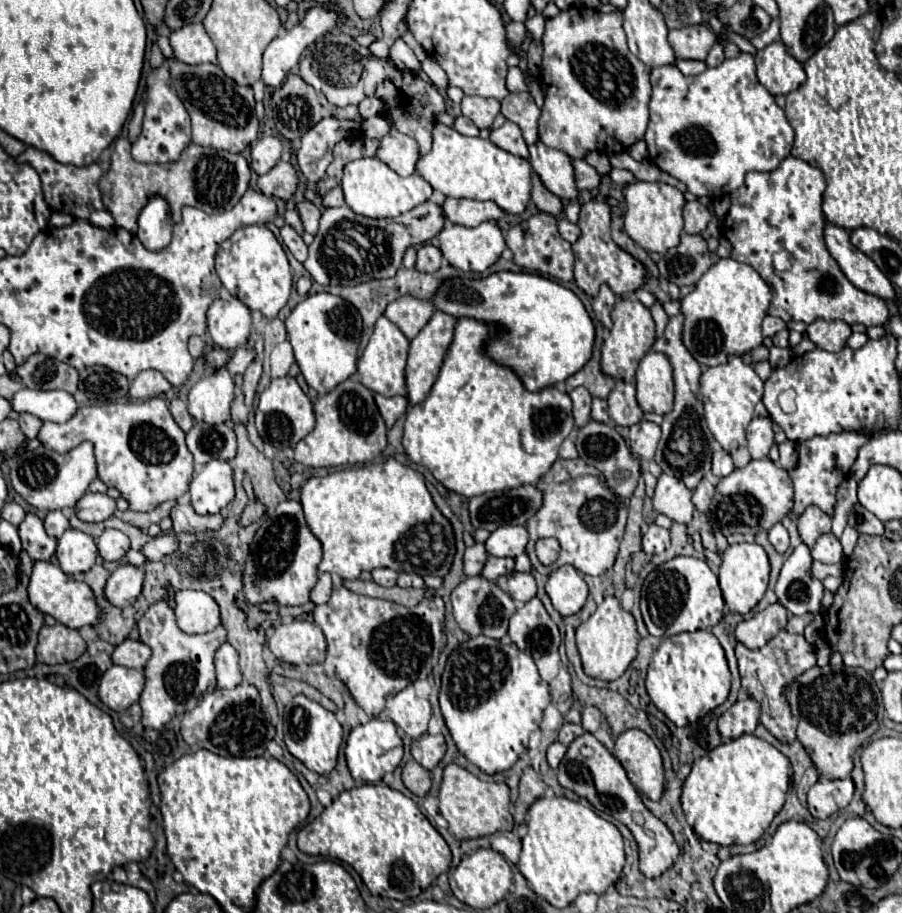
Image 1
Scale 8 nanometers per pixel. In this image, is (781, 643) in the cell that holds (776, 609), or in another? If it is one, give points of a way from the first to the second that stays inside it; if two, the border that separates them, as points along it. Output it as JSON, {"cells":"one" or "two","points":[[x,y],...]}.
{"cells":"two","points":[[737,643],[743,644],[746,648],[750,648],[750,650],[757,650],[765,646],[780,630],[785,629]]}

